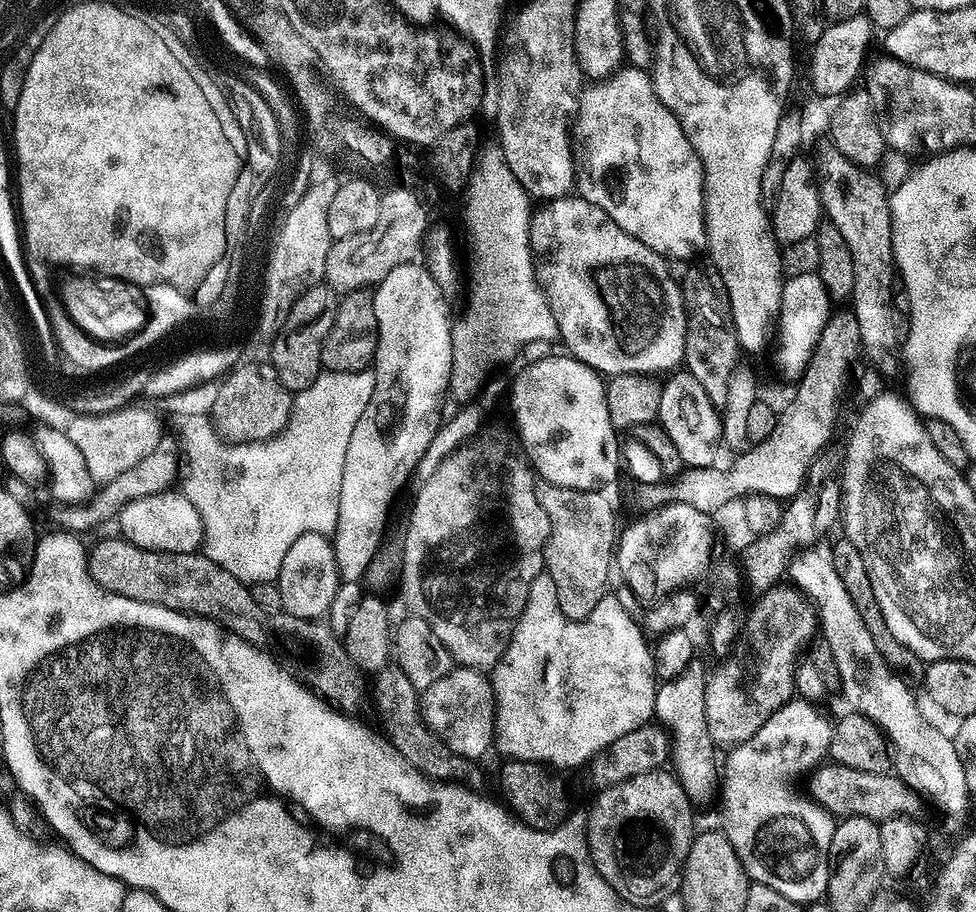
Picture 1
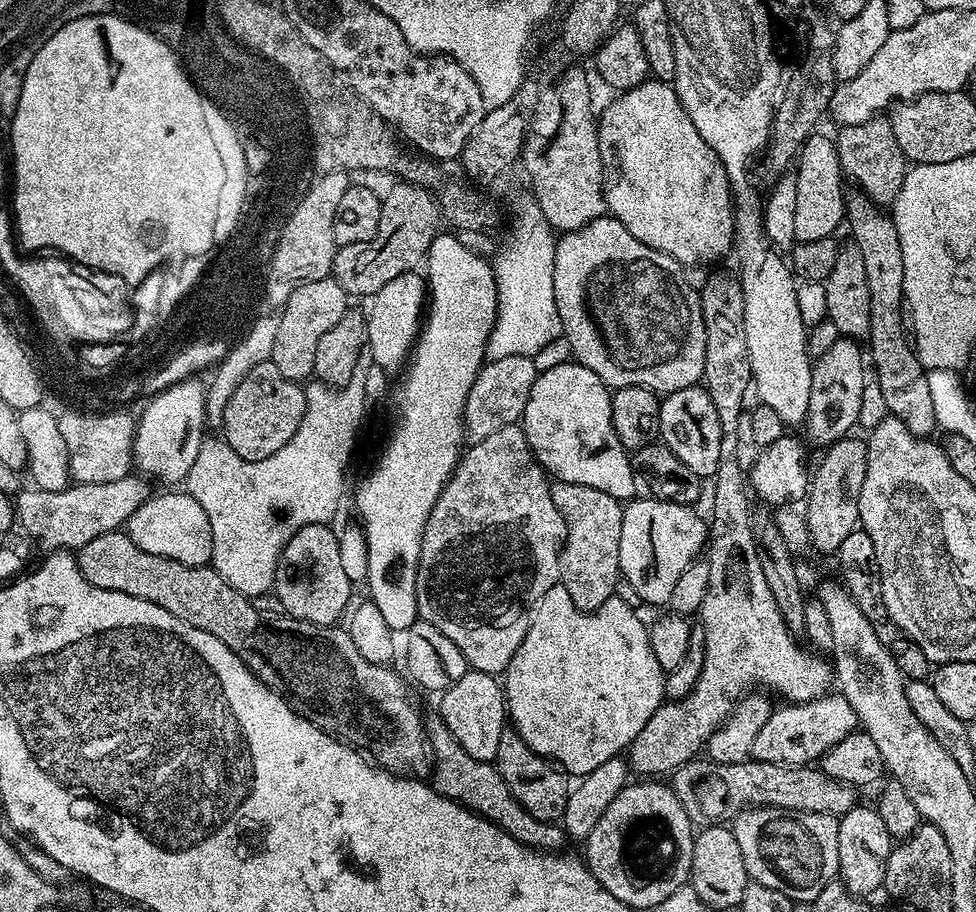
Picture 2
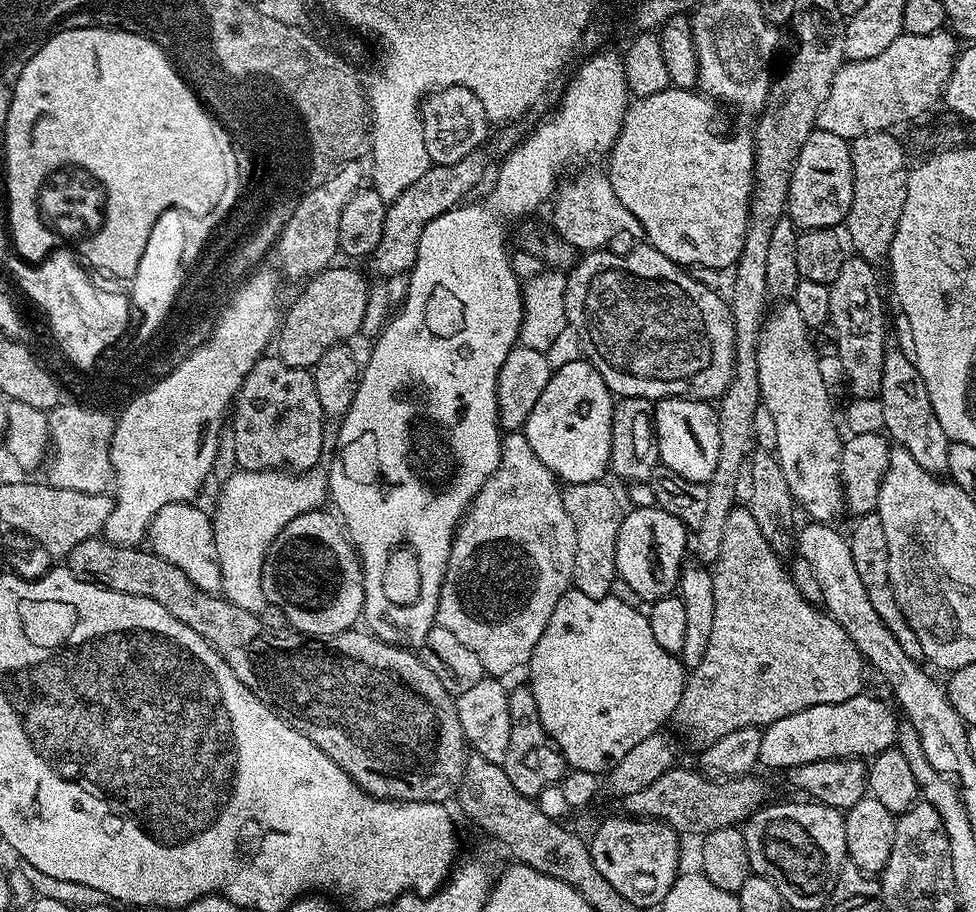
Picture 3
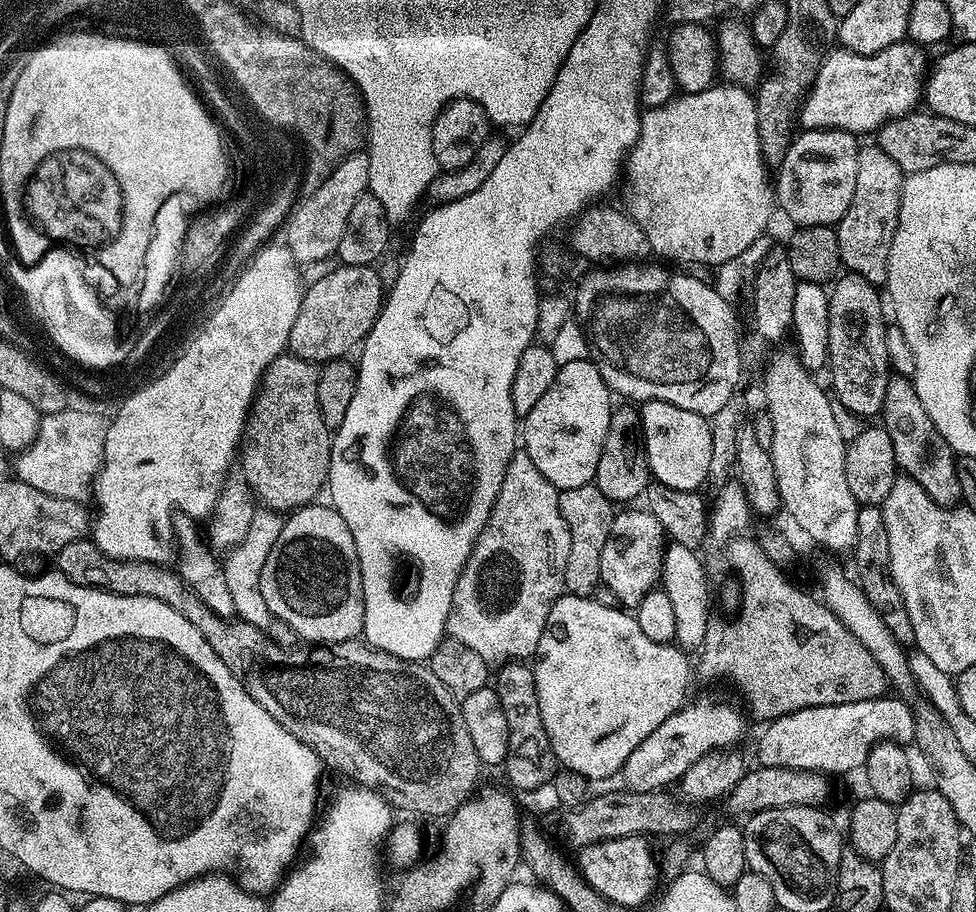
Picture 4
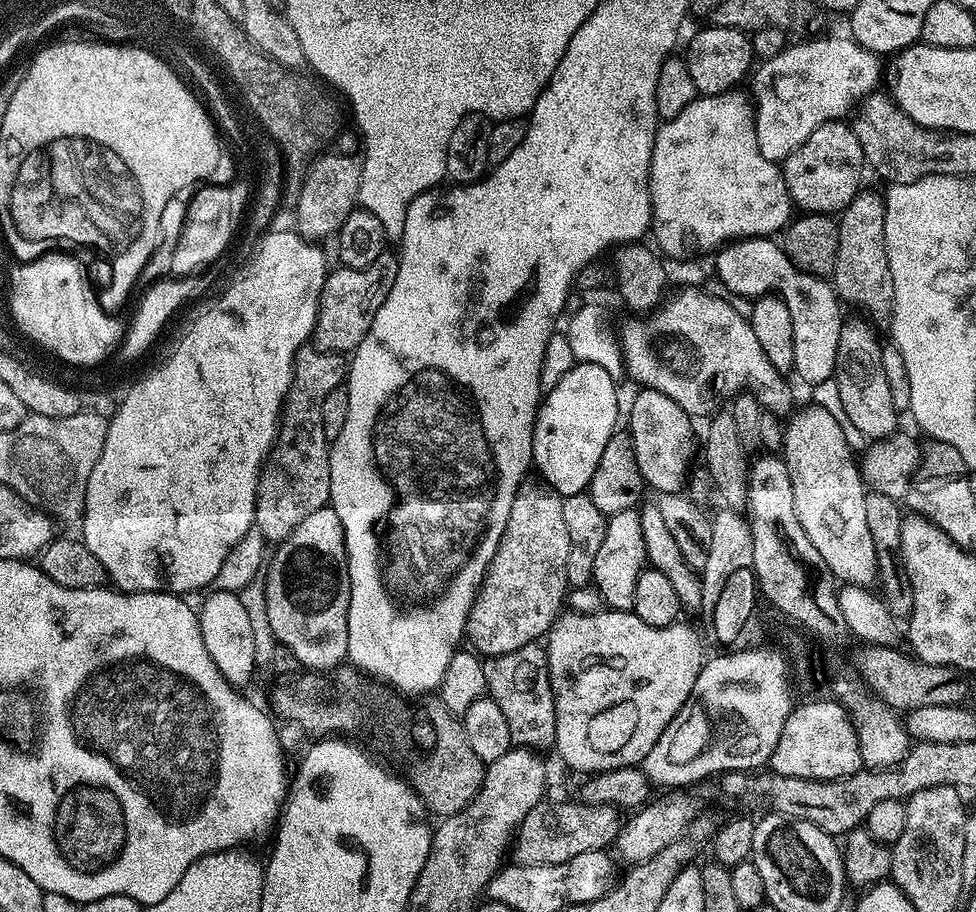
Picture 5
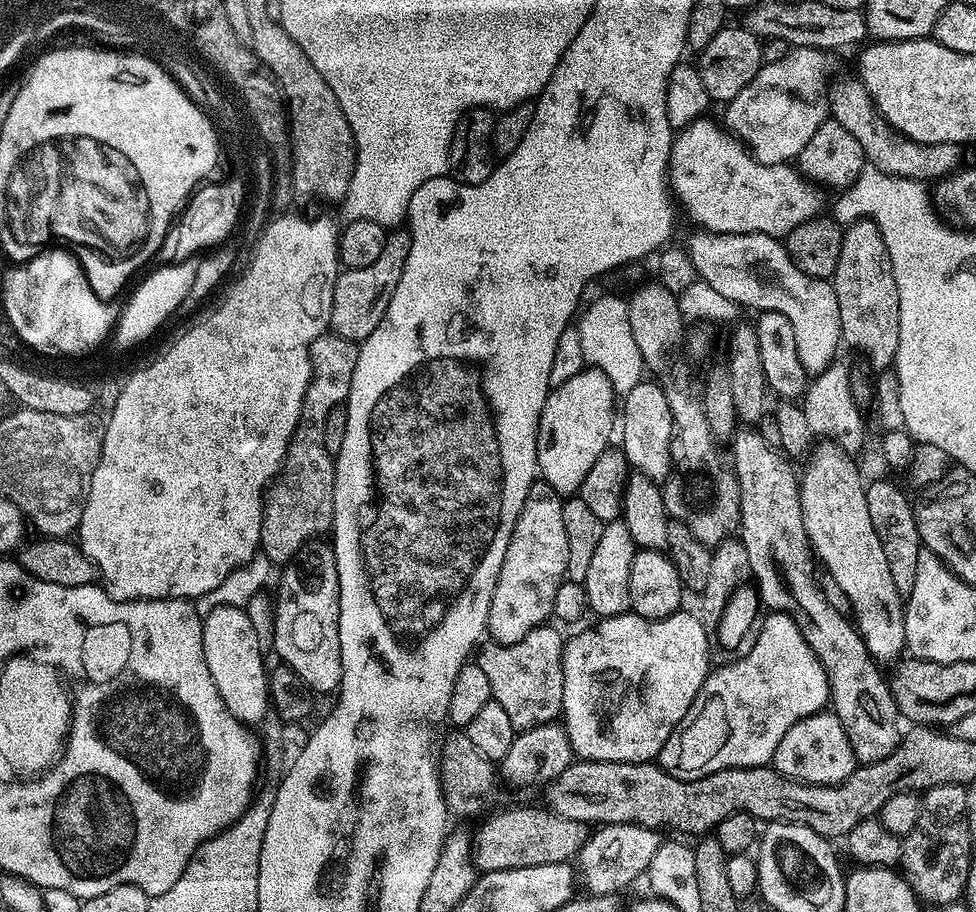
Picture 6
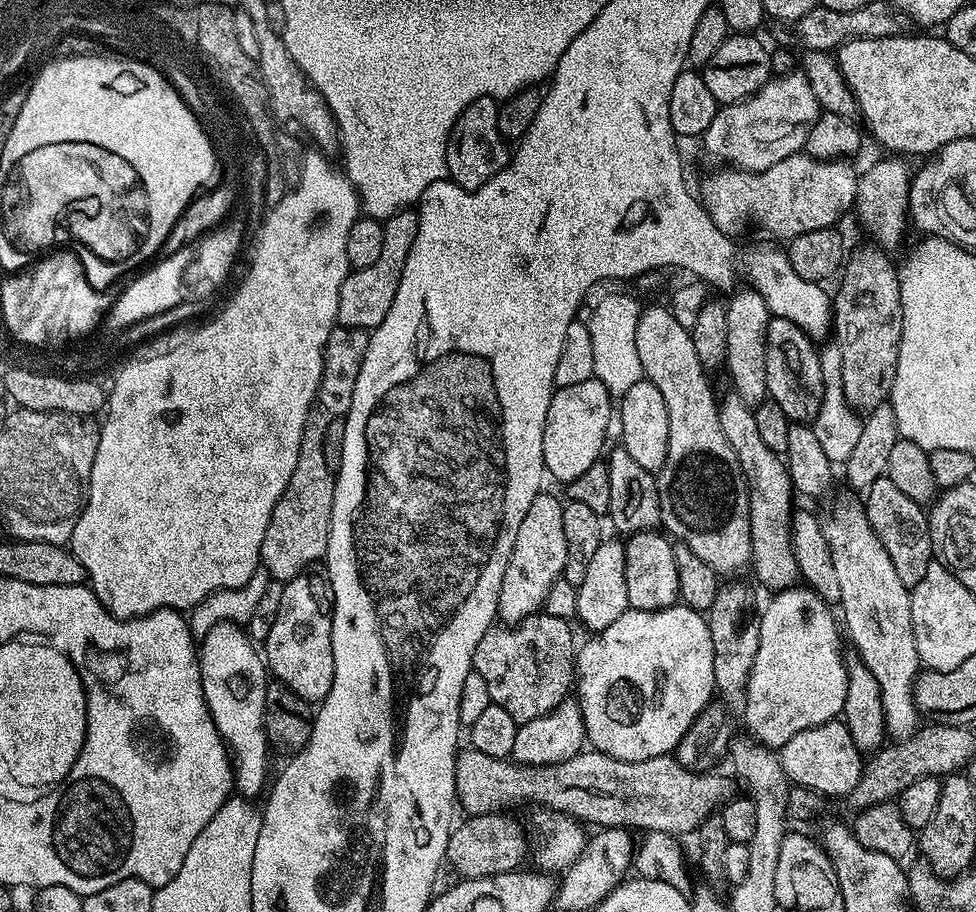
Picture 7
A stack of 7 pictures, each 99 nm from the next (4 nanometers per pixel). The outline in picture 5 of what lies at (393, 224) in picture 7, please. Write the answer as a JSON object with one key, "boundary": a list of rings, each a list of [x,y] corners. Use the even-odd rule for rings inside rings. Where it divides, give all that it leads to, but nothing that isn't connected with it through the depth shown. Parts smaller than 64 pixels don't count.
{"boundary":[[[384,251],[374,263],[365,268],[346,268],[343,266],[329,271],[324,277],[324,289],[320,291],[320,304],[316,311],[316,325],[312,329],[311,339],[315,347],[322,352],[351,354],[366,338],[366,330],[370,330],[370,322],[374,322],[374,314],[378,314],[378,306],[390,294],[390,286],[394,286],[394,278],[398,274],[399,259],[391,256],[391,251]]]}

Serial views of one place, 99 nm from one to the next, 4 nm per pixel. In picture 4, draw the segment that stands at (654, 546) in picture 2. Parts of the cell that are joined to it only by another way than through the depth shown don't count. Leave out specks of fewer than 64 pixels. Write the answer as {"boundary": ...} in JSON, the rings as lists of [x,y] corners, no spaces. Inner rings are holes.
{"boundary":[[[636,506],[617,511],[614,522],[610,526],[610,538],[606,538],[606,546],[602,546],[602,566],[600,582],[617,596],[625,609],[635,610],[646,598],[646,594],[657,587],[664,561],[666,537],[664,528],[653,512],[641,510]]]}

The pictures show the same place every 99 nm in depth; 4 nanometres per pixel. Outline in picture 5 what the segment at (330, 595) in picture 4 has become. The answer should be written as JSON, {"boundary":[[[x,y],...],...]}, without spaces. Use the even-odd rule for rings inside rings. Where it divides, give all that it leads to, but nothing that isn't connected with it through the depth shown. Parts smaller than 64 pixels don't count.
{"boundary":[[[330,506],[314,510],[314,514],[302,518],[302,522],[298,522],[291,534],[279,541],[275,548],[272,561],[267,561],[262,583],[266,594],[266,614],[270,618],[270,630],[276,635],[277,644],[289,647],[298,664],[313,672],[329,672],[332,668],[341,667],[348,655],[350,574],[344,527],[342,522],[338,522],[338,514]]]}

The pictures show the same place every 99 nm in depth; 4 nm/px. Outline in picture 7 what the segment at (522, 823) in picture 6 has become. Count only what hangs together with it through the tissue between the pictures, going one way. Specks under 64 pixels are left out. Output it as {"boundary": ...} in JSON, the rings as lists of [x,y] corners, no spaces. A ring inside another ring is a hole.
{"boundary":[[[491,812],[485,816],[468,816],[464,821],[457,823],[452,829],[448,845],[446,846],[446,854],[444,859],[447,867],[452,867],[457,872],[457,877],[466,880],[481,880],[487,876],[497,876],[498,874],[506,874],[507,872],[517,871],[521,867],[520,864],[524,860],[524,855],[529,855],[530,840],[524,837],[524,828],[516,820],[511,820],[511,815],[497,814]]]}

